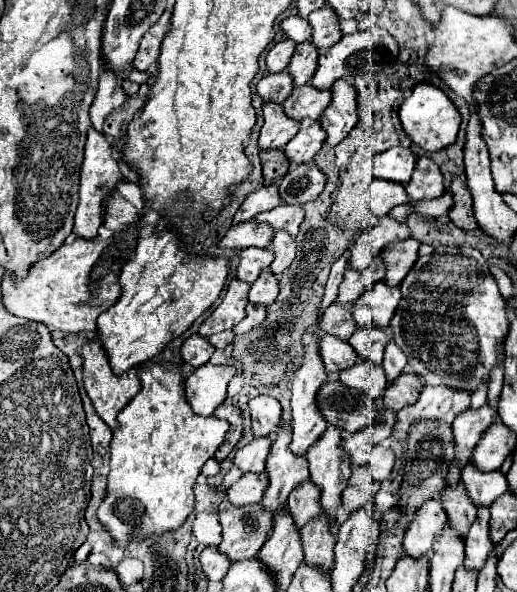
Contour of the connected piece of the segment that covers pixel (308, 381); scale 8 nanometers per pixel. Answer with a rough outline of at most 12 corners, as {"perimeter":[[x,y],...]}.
{"perimeter":[[303,336],[307,352],[293,376],[289,450],[297,456],[327,428],[315,394],[327,380],[313,340]]}

